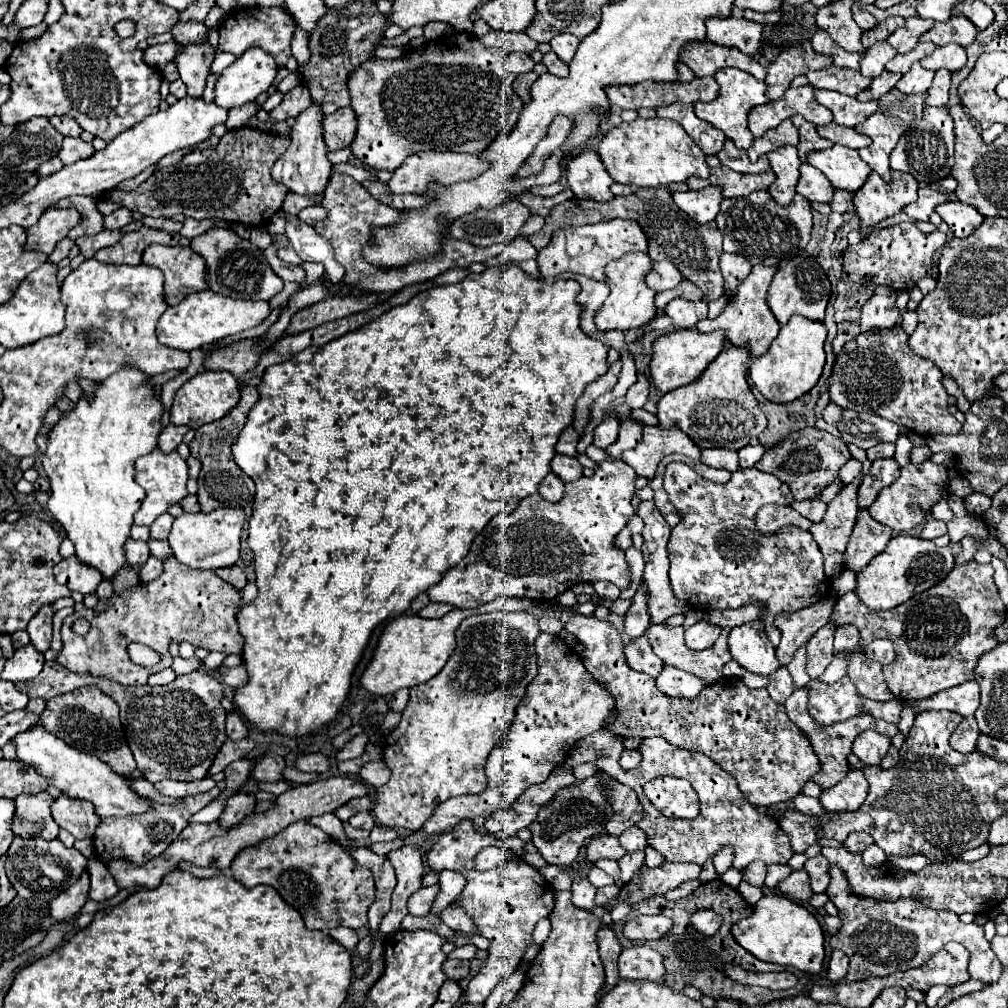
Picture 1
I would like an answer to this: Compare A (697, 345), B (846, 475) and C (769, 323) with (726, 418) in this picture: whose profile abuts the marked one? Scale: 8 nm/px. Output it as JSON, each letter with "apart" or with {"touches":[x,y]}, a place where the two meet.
{"A":{"touches":[698,376]},"B":"apart","C":{"touches":[748,347]}}

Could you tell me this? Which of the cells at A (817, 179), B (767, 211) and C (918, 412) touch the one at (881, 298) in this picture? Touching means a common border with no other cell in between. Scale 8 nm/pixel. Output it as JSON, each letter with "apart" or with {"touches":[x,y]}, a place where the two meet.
{"A":"apart","B":"apart","C":{"touches":[880,328]}}

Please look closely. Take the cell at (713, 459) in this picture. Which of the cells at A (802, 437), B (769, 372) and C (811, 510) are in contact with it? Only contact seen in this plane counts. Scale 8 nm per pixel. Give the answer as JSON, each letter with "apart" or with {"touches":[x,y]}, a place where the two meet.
{"A":"apart","B":"apart","C":"apart"}

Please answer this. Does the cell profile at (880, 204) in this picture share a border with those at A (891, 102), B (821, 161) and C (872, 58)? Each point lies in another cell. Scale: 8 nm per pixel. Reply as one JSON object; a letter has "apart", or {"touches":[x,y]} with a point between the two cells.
{"A":{"touches":[882,177]},"B":{"touches":[863,183]},"C":"apart"}

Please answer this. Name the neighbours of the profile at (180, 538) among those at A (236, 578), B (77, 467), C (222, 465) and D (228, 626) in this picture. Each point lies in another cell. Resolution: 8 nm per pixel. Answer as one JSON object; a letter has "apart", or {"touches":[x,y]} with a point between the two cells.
{"A":{"touches":[225,566]},"B":"apart","C":{"touches":[221,507]},"D":{"touches":[191,567]}}

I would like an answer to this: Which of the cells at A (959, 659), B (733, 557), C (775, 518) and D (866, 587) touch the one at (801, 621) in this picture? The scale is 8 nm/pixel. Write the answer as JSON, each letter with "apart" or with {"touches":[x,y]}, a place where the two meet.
{"A":{"touches":[831,609]},"B":{"touches":[790,612]},"C":"apart","D":"apart"}

